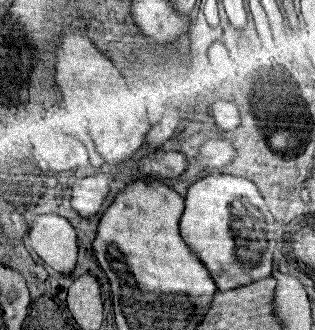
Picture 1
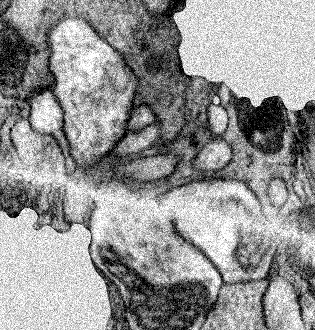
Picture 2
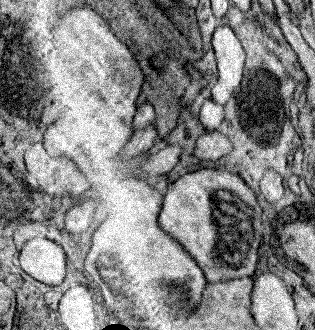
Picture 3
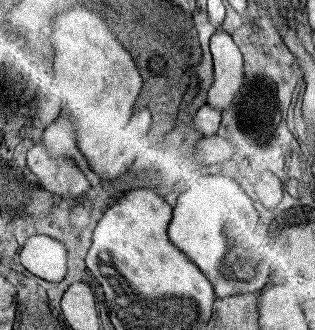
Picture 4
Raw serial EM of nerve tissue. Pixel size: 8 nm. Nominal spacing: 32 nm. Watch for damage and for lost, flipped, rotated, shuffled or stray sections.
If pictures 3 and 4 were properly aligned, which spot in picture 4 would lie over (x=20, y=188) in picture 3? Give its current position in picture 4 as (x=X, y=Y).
(x=23, y=184)

